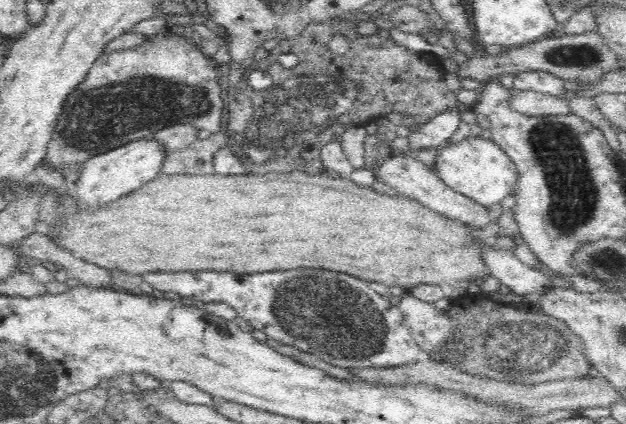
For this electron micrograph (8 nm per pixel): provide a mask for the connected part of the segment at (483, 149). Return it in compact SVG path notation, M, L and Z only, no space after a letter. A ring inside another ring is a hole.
M472 135L458 144L446 142L440 147L436 160L437 175L454 190L478 199L486 206L498 206L506 196L515 195L520 173L516 163L493 140Z

